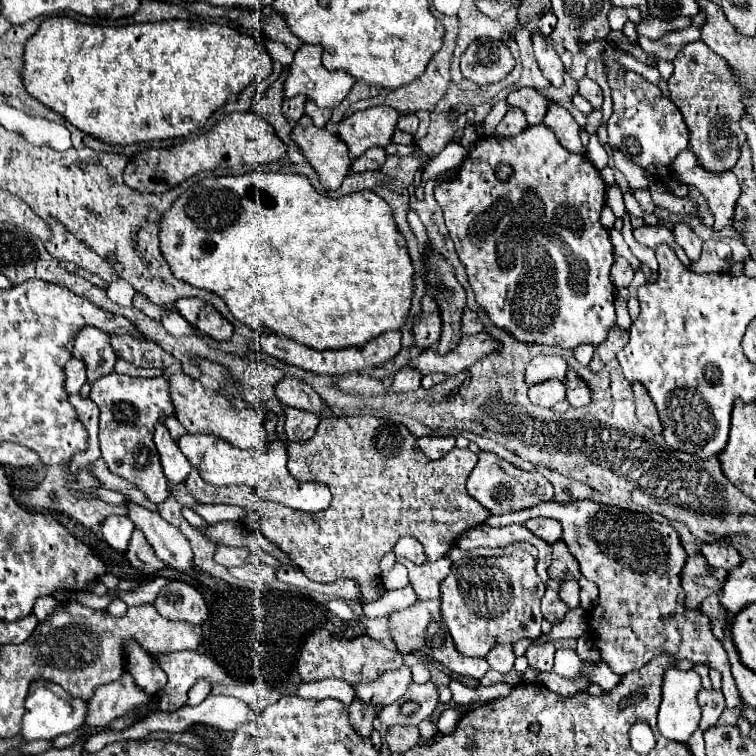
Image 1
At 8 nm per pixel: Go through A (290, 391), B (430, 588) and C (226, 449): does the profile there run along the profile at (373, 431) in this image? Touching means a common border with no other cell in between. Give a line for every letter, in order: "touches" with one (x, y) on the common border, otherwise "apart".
A: touches (328, 419)
B: touches (438, 558)
C: touches (296, 479)

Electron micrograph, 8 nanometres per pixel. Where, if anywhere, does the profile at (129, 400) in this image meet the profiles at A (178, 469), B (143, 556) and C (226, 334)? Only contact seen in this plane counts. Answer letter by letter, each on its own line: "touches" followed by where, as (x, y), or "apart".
A: touches (160, 458)
B: apart
C: apart

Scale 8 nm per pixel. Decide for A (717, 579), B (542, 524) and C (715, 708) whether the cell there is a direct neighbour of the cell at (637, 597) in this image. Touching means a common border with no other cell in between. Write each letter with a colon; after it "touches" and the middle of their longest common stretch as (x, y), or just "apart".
A: touches (682, 589)
B: touches (547, 517)
C: touches (724, 697)

